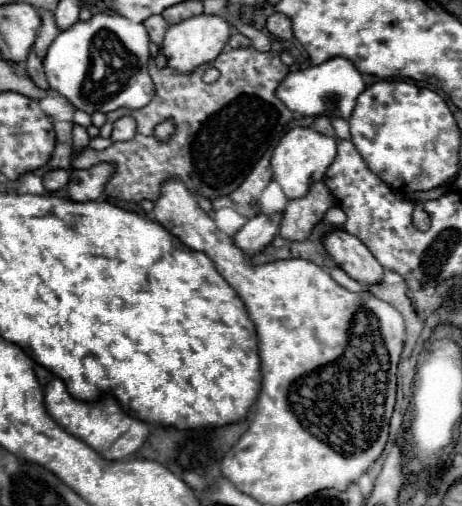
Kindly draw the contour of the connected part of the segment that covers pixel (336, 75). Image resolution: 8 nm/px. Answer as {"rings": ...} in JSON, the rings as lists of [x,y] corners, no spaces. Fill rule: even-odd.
{"rings":[[[335,57],[317,67],[307,67],[303,71],[289,71],[289,75],[279,83],[275,95],[285,103],[285,107],[299,115],[327,115],[349,119],[355,109],[355,99],[365,89],[361,73],[349,59]]]}

